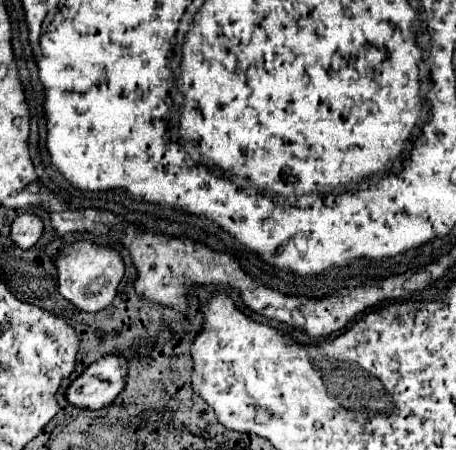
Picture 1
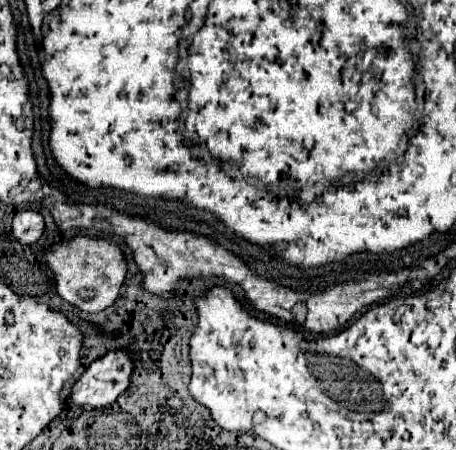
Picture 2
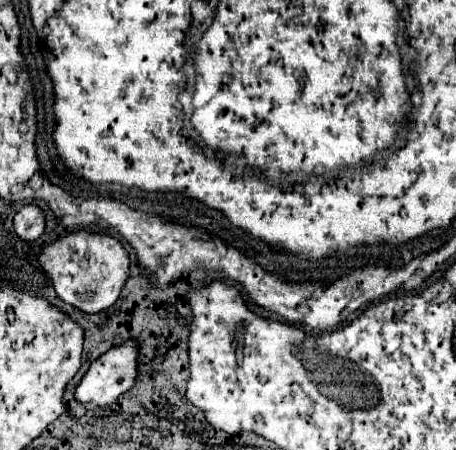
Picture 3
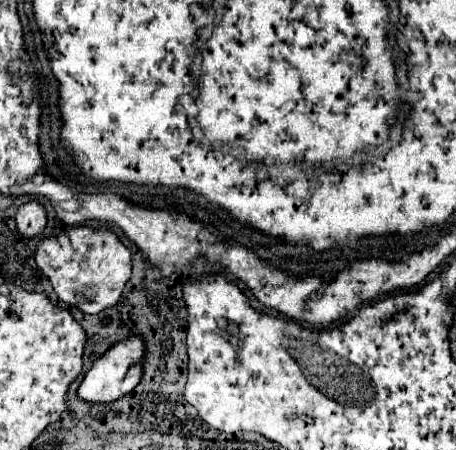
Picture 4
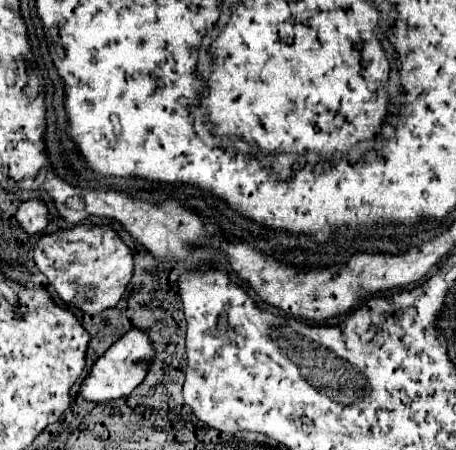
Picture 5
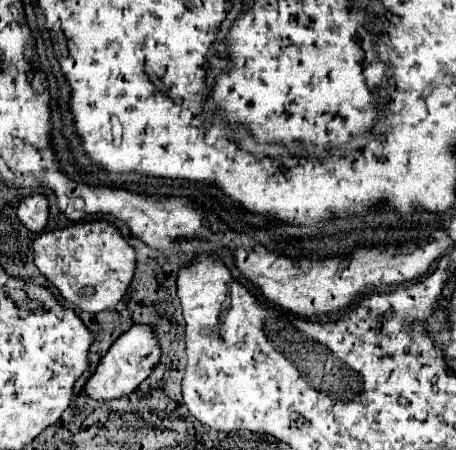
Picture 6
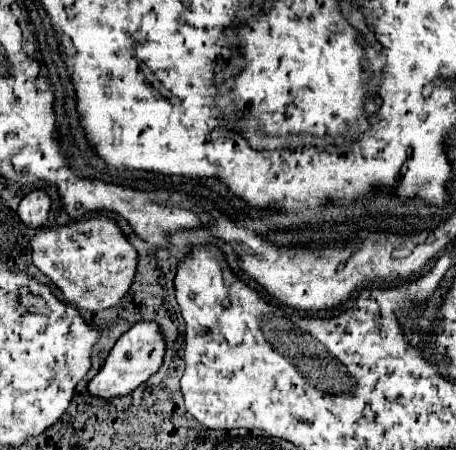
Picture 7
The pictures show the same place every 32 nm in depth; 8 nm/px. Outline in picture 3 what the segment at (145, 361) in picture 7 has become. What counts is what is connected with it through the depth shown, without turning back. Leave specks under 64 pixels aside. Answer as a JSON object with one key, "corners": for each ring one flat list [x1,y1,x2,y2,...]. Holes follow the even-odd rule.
{"corners":[[128,340,128,344,114,346,92,362,90,370,84,374,82,382,76,388,76,400,90,406,114,404,118,396,122,396,136,384,136,378,138,378,138,348,136,344,132,344,132,340]]}

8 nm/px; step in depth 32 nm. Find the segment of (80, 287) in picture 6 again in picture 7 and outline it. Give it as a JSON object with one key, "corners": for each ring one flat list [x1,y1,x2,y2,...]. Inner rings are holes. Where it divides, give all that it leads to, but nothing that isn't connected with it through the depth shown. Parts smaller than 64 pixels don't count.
{"corners":[[108,216,40,228,30,240,30,246,32,262,62,290,66,302,80,310,98,312,116,306,128,292,136,274,138,252,122,234,116,220]]}

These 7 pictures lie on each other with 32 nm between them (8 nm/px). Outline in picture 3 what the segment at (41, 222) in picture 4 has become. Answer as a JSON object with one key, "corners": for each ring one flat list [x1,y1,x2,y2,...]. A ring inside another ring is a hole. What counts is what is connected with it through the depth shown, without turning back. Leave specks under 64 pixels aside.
{"corners":[[26,204,22,206,16,216,14,216,14,228,16,228,16,234,22,238,22,240,38,240,44,232,44,224,46,224,46,218,44,218,44,212,36,206,36,204]]}

